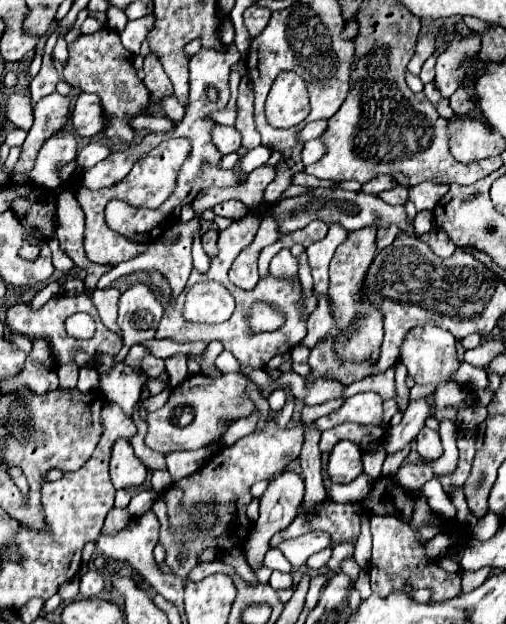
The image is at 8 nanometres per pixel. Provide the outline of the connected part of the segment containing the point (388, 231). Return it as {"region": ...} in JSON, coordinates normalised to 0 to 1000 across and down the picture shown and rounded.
{"region":[[[769,362],[769,365],[749,365],[745,369],[745,385],[741,385],[741,391],[745,391],[745,401],[753,401],[753,397],[761,397],[761,394],[769,394],[777,385],[781,385],[781,378],[789,375],[789,369],[785,369],[785,362]]]}

